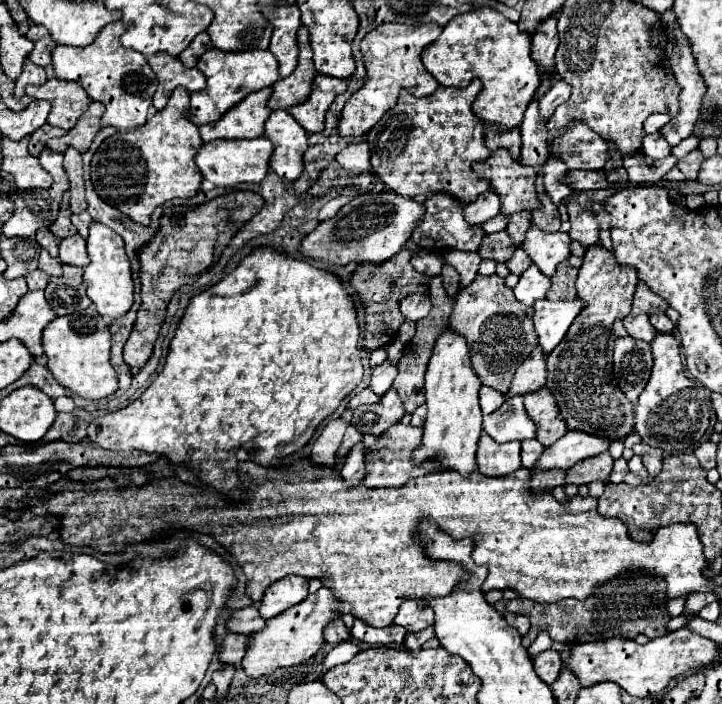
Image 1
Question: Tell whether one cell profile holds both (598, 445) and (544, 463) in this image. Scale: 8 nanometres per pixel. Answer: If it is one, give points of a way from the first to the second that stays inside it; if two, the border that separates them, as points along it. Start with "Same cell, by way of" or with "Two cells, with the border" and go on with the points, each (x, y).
Same cell, by way of (571, 454)

